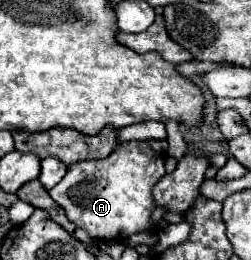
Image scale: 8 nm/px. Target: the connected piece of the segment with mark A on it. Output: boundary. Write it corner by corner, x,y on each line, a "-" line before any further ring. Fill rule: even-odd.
124,142
106,160
84,160
68,166
66,176
50,190
56,204
66,210
66,216
94,240
124,242
136,232
158,228
152,224
154,186
166,176
164,156
154,152
148,142

